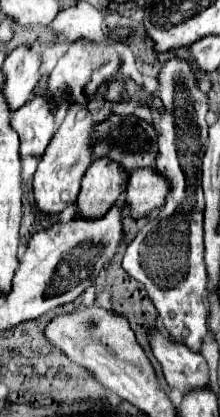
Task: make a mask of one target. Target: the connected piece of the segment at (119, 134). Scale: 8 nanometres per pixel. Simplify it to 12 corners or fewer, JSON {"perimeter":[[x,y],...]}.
{"perimeter":[[112,115],[94,129],[94,159],[124,171],[150,167],[156,131],[148,121]]}

